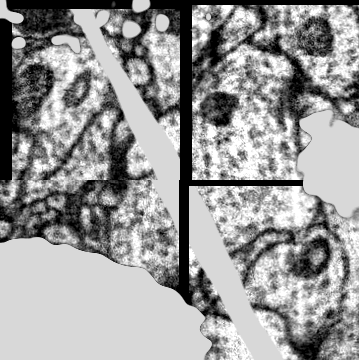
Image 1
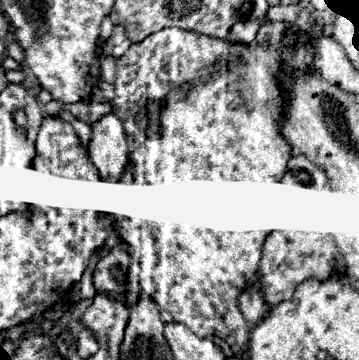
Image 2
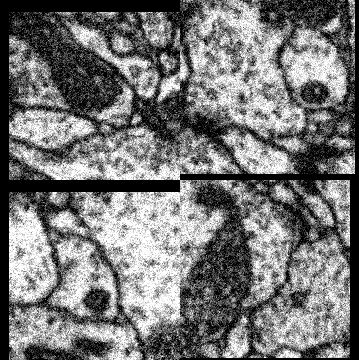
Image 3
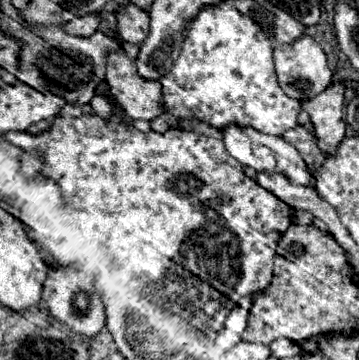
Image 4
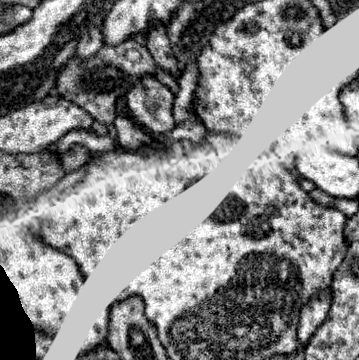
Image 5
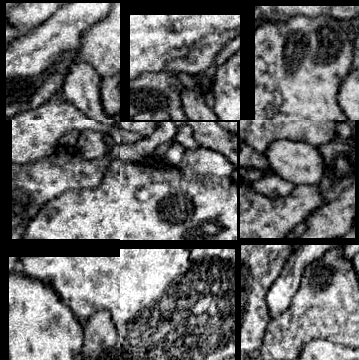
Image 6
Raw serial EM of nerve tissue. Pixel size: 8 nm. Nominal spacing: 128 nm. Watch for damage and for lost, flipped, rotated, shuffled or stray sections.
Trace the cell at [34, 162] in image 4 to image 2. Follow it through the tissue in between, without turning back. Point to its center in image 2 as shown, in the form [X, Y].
[251, 303]

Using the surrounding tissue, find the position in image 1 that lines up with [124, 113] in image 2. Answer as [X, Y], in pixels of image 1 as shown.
[205, 95]

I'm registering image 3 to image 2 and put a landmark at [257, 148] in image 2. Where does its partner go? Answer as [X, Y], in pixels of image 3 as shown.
[154, 279]

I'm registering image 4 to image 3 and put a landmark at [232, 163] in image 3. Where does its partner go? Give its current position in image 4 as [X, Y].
[216, 157]

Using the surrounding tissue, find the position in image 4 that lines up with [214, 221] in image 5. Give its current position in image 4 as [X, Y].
[149, 194]

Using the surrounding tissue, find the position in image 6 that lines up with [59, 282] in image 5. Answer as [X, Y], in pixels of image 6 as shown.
[49, 308]

